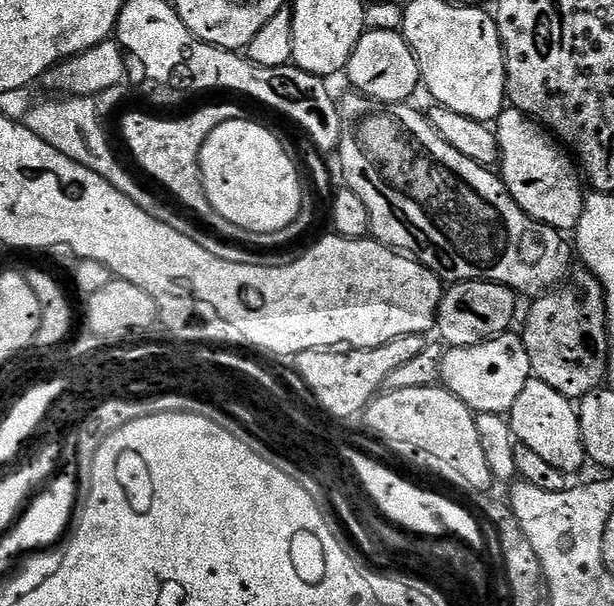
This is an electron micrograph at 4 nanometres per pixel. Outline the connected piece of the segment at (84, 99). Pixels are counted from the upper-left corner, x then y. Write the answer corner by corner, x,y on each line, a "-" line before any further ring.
89,96
60,97
54,102
41,102
38,106
36,103
23,119
23,125
31,132
35,132
35,136
39,136
44,142
51,144
51,148
55,148
59,152
63,152
63,156
83,164
83,168
91,168
91,172
99,172
99,176
103,176
103,180
107,180
107,184
119,188
119,192
123,192
123,196
127,196
132,202
139,204
139,208
143,208
143,212
147,212
155,220
167,224
167,228
175,228
175,232
183,232
183,236
195,240
195,244
207,248
207,252
211,252
211,256
219,256
219,260
227,260
231,264
251,264
263,268
287,268
287,264
293,262
295,254
292,249
286,248
280,252
258,252
246,250
243,246
234,246
232,242
226,242
225,239
217,237
208,229
202,228
196,221
186,217
184,213
176,214
171,207
164,206
155,195
148,194
125,171
124,164
117,159
116,152
109,147
109,138
105,135
104,128
101,127
102,119
98,115
96,101

